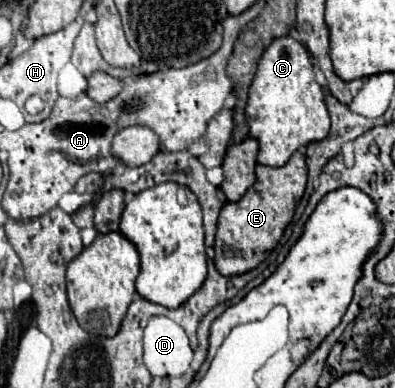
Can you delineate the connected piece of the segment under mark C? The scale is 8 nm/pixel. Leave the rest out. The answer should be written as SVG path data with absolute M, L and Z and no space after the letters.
M276 38L262 54L250 86L246 124L248 136L256 138L260 144L256 160L264 166L282 166L298 148L328 136L330 116L322 88L316 82L308 50L294 38Z

